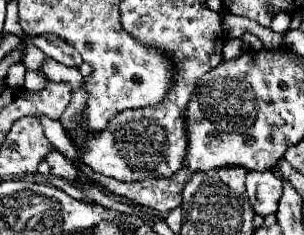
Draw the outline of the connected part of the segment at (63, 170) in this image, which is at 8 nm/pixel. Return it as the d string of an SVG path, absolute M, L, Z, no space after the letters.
M57 150L49 152L49 156L47 156L47 164L49 164L53 176L65 178L65 180L69 180L69 182L75 182L75 180L79 178L79 172L75 170L75 166L73 166L63 154L59 154Z

